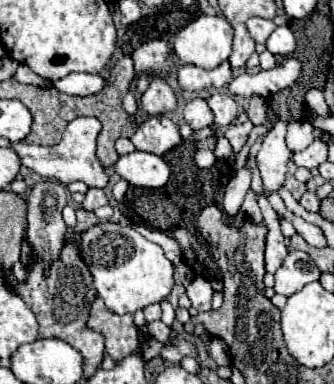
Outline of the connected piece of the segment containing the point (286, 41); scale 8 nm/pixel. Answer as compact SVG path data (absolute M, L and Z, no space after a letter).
M288 25L276 27L276 31L266 41L266 49L270 53L274 53L274 55L288 55L288 53L292 53L294 45L296 45L296 41L294 41L294 35L292 35Z

